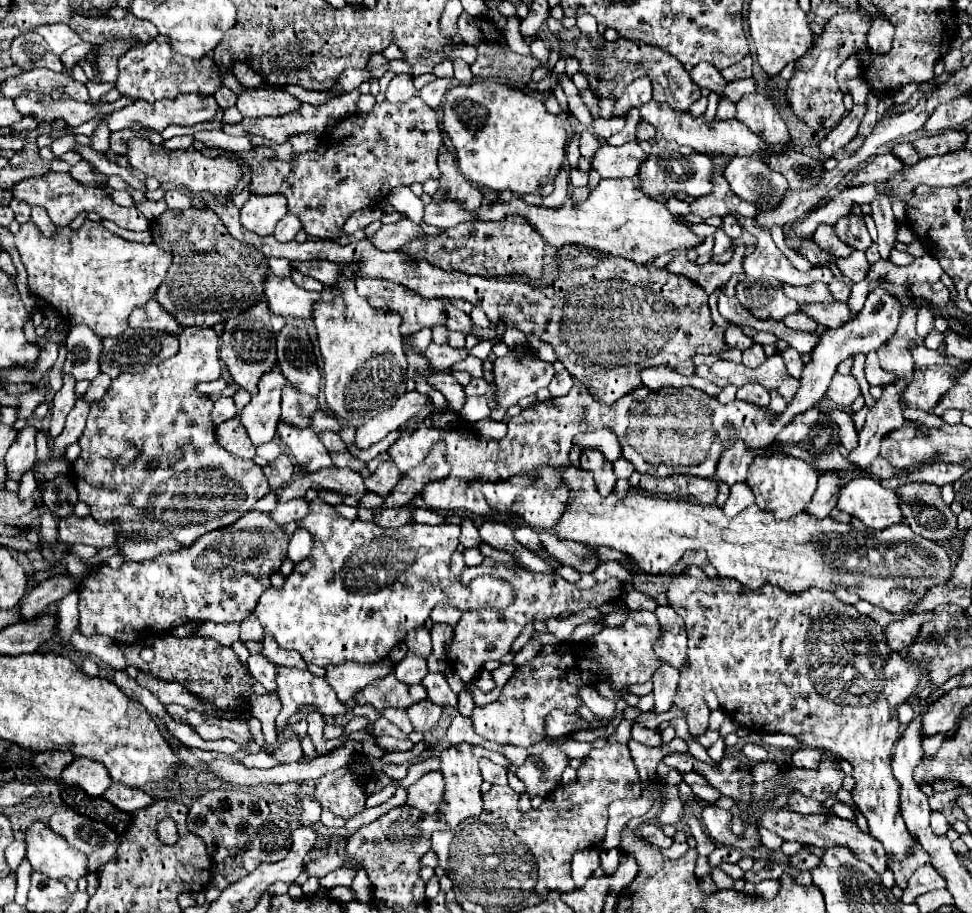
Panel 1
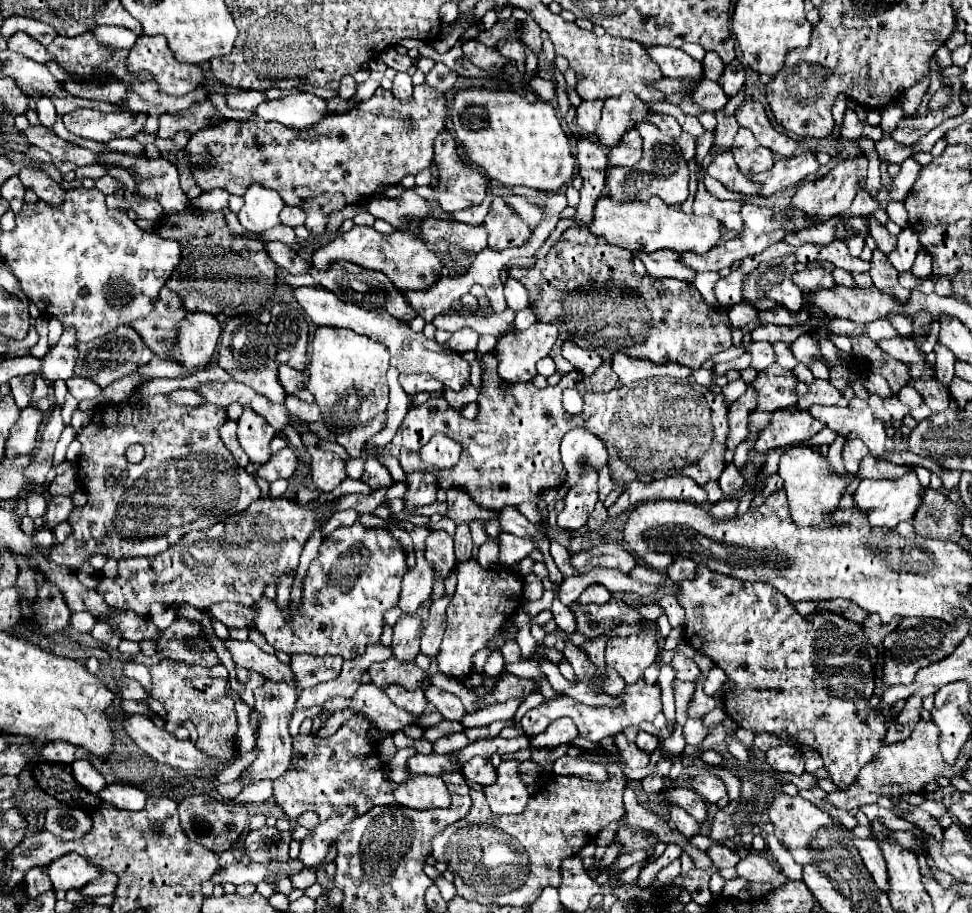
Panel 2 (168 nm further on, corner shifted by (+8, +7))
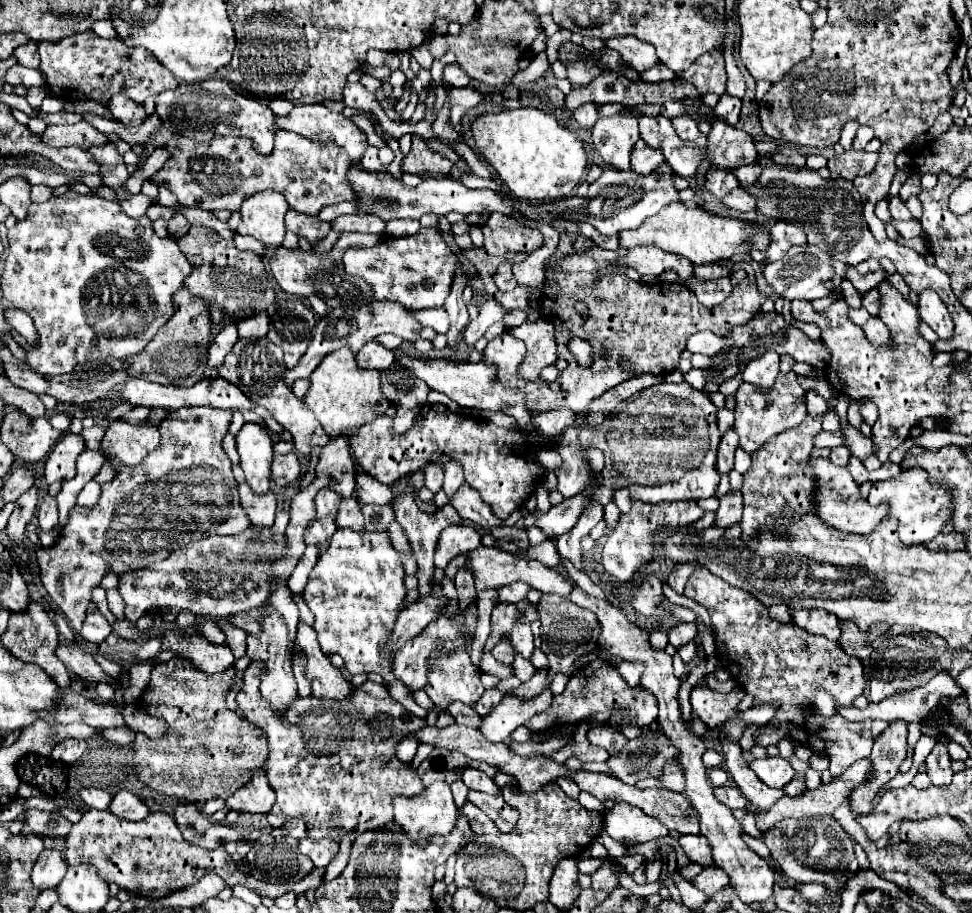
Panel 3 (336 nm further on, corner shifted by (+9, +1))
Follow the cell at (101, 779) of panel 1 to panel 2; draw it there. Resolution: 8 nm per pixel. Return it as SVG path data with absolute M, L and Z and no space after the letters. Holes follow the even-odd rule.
M77 756L75 762L71 764L71 768L73 768L75 780L77 780L85 790L89 790L89 792L93 792L93 794L97 794L97 792L107 784L105 778L103 778L103 774L93 768L93 764L89 762L87 756Z

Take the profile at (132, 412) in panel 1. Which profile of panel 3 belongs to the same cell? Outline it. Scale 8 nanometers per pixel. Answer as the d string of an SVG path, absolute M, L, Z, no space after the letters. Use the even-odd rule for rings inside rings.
M222 408L174 410L160 424L160 434L162 434L160 446L154 452L150 452L138 466L126 466L126 464L120 464L120 460L110 460L116 466L118 476L112 482L102 484L102 494L98 504L92 508L74 506L70 510L68 524L58 534L56 544L50 548L36 550L40 580L44 588L48 590L50 598L54 600L54 604L58 604L58 608L62 610L72 630L80 632L82 622L88 614L88 604L92 602L92 590L100 586L104 574L120 576L124 572L148 568L150 564L156 564L158 560L164 560L166 556L170 556L170 552L166 550L170 544L186 546L206 536L242 534L250 526L248 516L244 514L240 506L236 478L230 468L232 462L222 452L222 438L226 436L230 422L232 422L232 412L222 412Z

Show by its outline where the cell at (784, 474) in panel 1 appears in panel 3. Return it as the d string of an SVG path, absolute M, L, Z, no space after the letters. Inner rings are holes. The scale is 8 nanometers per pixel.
M814 458L808 462L808 466L814 468L818 482L816 482L816 504L818 504L818 516L826 520L830 526L842 530L842 532L854 532L854 534L870 534L876 524L882 522L882 518L888 516L886 504L872 506L868 500L860 496L860 486L850 476L848 468L834 466L828 458Z

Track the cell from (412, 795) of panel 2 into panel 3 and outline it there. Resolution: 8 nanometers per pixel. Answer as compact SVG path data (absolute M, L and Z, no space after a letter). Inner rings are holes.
M434 782L420 796L412 796L412 798L396 796L394 798L394 822L414 842L430 840L432 836L446 836L446 834L450 834L454 824L456 824L456 804L454 804L450 786L446 782Z

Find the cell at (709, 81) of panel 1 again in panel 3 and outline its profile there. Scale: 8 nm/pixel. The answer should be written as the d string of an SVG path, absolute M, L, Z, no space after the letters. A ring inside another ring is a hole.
M622 36L622 38L608 40L606 48L616 50L622 56L622 60L632 64L632 68L638 70L638 72L660 64L660 60L658 60L658 56L654 52L654 46L648 44L648 42L642 42L642 40L634 38L634 36Z

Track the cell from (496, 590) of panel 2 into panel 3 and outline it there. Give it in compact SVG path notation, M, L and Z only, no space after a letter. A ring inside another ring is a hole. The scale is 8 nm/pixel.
M456 650L450 654L440 652L430 660L428 684L424 692L434 704L444 706L442 710L446 710L446 706L450 706L454 700L474 704L484 690L480 672L472 666L466 650Z

